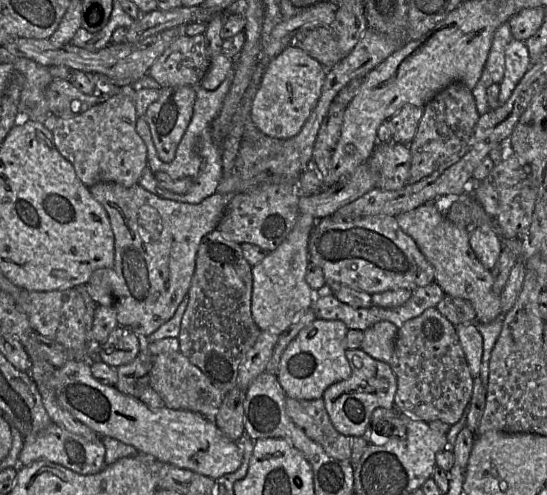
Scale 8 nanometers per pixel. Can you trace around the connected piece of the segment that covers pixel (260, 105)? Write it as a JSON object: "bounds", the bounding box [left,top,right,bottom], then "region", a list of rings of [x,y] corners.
{"bounds":[250,44,326,139],"region":[[[295,44],[272,59],[253,98],[250,118],[265,135],[289,139],[297,135],[310,117],[321,93],[326,68]]]}

